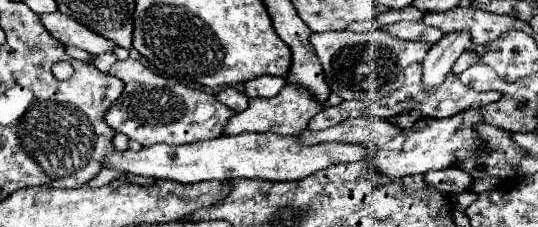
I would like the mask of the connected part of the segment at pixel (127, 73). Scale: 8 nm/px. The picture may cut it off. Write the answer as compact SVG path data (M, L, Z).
M130 57L124 61L116 61L110 67L110 75L122 79L126 83L126 89L106 113L108 125L118 133L124 133L130 139L138 141L142 147L150 147L156 143L184 145L216 139L224 133L228 119L236 113L230 107L224 107L220 101L216 101L214 95L186 87L176 79L160 77L148 67L144 67L140 61L134 61Z

